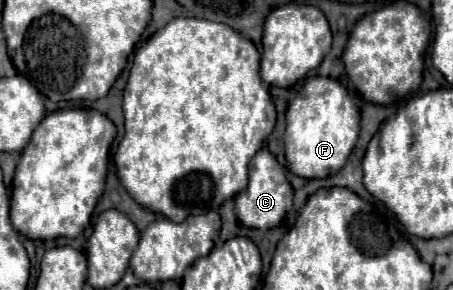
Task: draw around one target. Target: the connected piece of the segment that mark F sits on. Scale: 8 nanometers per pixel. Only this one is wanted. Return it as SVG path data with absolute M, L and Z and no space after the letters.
M311 77L287 107L285 159L293 175L315 179L337 173L359 137L359 109L347 89L329 77Z

